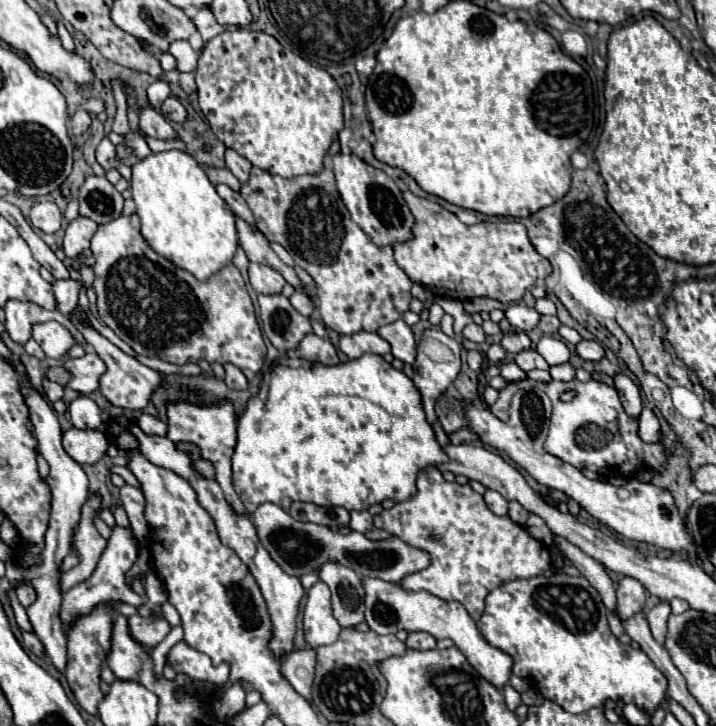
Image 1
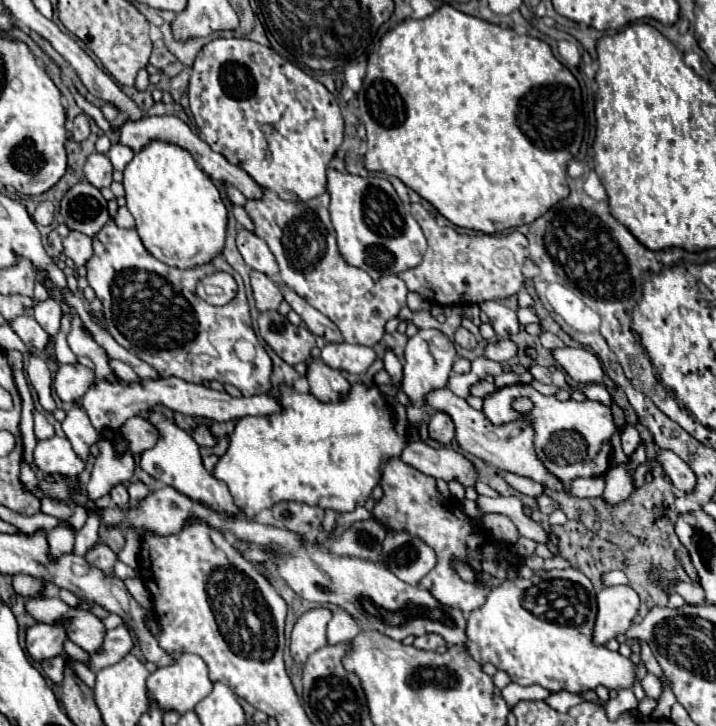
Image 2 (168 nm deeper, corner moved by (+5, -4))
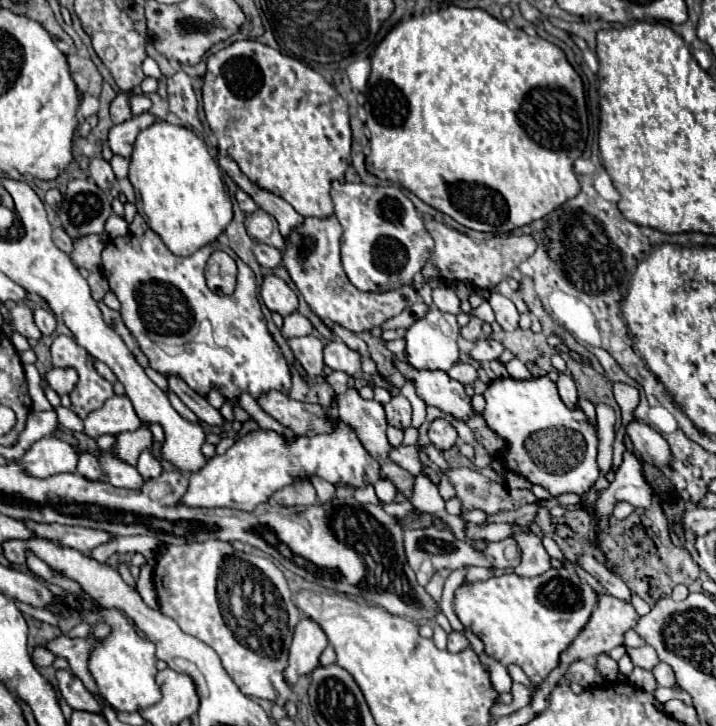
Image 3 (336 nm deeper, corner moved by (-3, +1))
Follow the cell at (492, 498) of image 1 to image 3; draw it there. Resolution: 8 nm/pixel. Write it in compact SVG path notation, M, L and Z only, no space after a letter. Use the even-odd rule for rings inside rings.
M523 534L523 536L515 536L519 548L521 548L521 564L517 568L507 568L505 570L497 570L496 576L501 574L515 572L519 576L541 576L551 568L551 558L545 552L541 538L535 534Z

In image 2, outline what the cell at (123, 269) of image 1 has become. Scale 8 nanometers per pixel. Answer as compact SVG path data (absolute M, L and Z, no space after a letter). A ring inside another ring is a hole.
M109 221L93 237L93 255L87 261L87 281L97 299L103 303L103 317L113 339L155 367L163 377L179 377L189 383L217 379L221 383L235 385L245 397L269 391L271 359L251 327L243 281L223 257L217 257L213 263L195 269L169 267L157 261L143 247L135 229L121 229ZM211 271L227 271L239 285L235 299L223 307L213 307L195 293L195 285ZM201 336L209 339L213 351L205 353L205 349L195 347L195 341ZM239 339L247 339L255 345L257 353L253 361L245 363L235 355L235 343Z

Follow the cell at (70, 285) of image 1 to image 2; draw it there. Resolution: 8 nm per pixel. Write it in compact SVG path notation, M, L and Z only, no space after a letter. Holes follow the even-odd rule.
M51 297L45 301L39 301L35 305L35 319L51 337L57 337L61 327L61 303Z

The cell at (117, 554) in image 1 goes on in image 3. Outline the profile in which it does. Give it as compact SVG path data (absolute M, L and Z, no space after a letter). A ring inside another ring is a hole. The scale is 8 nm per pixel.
M35 648L33 654L31 654L31 660L37 668L43 668L43 666L51 666L55 656L51 656L51 652L47 652L45 648Z

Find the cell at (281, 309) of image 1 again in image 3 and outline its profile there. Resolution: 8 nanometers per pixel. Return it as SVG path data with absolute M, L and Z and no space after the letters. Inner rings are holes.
M315 336L305 338L291 338L289 346L293 350L293 356L301 362L303 370L309 374L309 378L319 378L323 374L323 344Z

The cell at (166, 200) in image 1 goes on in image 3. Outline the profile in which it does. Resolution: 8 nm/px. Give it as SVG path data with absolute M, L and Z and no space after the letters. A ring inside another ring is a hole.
M155 120L149 128L145 128L133 144L129 180L137 192L137 206L139 212L147 218L147 226L159 232L167 248L171 248L171 252L175 252L177 256L189 256L191 252L195 252L195 248L213 242L233 218L231 196L221 180L219 164L211 156L203 138L199 138L199 134L189 126L171 124L167 120Z

